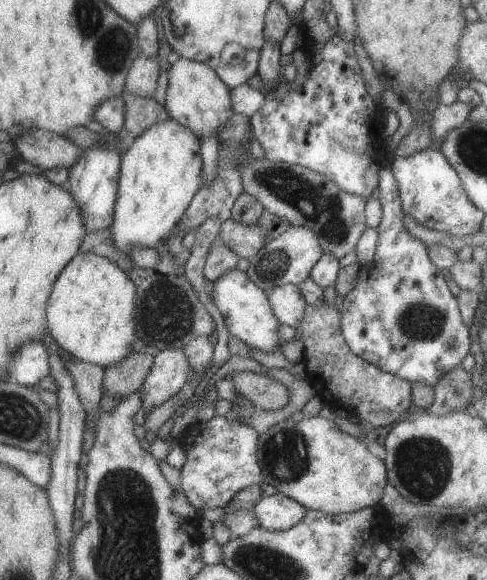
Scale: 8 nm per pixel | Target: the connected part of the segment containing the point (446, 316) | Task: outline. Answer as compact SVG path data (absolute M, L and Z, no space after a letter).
M386 164L382 165L379 168L378 175L378 189L379 189L379 197L381 209L382 209L382 217L380 219L379 224L376 227L377 230L377 244L375 246L375 255L374 258L371 259L367 265L361 266L359 269L359 274L355 283L355 286L349 294L346 294L343 297L343 305L341 305L340 310L340 329L342 337L346 342L346 345L349 347L349 350L357 355L360 359L363 359L363 362L371 363L375 365L378 369L381 369L383 372L391 372L396 377L403 379L409 383L411 382L423 382L424 385L429 385L431 387L445 374L448 370L451 370L455 366L457 366L460 361L465 357L469 352L469 331L467 325L463 324L463 321L460 319L460 314L458 311L458 306L456 303L456 297L453 297L445 284L444 277L439 274L439 269L433 266L431 263L431 259L429 259L429 255L427 253L427 247L421 240L417 240L412 238L405 228L403 228L403 223L401 219L403 219L403 214L401 211L401 202L399 199L399 192L397 191L397 183L395 183L395 179L393 179L393 175L391 175L390 167Z

